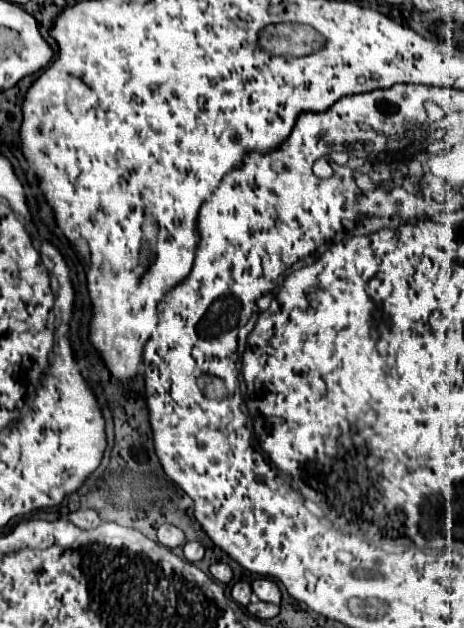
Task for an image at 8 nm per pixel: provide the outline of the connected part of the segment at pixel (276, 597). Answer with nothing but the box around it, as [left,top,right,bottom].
[251,579,281,605]

